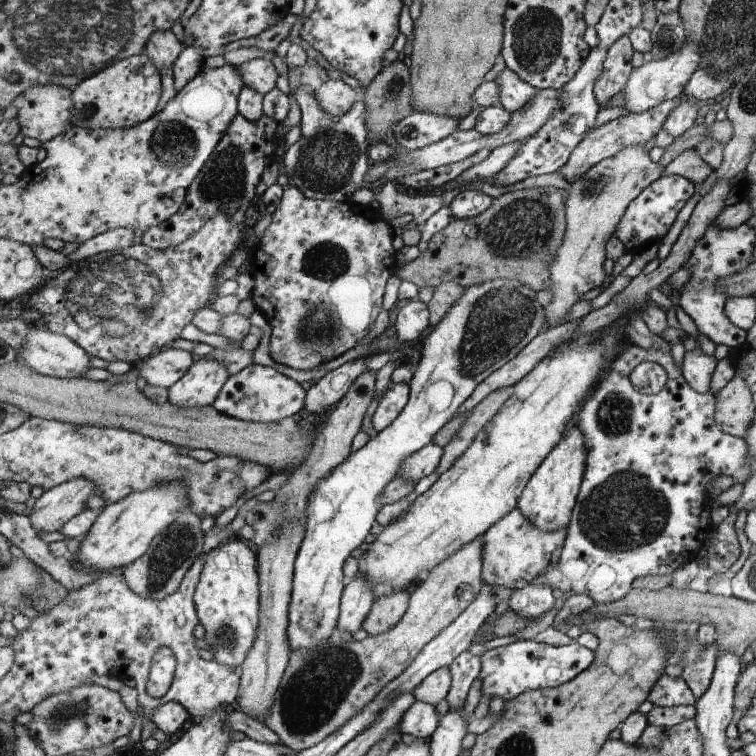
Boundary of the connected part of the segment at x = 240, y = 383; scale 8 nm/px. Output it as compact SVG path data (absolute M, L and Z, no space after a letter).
M253 363L239 374L231 375L213 406L221 414L228 414L245 422L269 423L282 421L283 418L301 417L306 407L308 390L272 367Z

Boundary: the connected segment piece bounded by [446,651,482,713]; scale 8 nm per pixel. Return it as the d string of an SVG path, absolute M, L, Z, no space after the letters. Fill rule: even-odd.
M465 651L450 666L453 682L446 698L449 713L465 706L471 686L481 674L481 660L481 656Z

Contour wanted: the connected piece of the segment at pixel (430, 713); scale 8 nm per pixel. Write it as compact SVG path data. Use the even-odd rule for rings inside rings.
M416 701L404 714L399 729L418 739L430 740L440 725L441 716L432 704Z

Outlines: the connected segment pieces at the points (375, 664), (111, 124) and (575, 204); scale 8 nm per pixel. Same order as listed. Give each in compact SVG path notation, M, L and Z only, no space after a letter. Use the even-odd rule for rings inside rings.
M479 537L436 566L425 582L413 588L405 616L391 630L353 642L335 636L315 650L297 650L290 656L275 708L267 718L268 727L279 734L283 744L296 751L310 749L337 733L375 702L386 686L473 604L483 588L482 572L483 537Z
M143 51L123 58L82 80L74 90L74 126L81 128L133 128L154 117L161 100L161 74L155 60Z
M633 144L629 148L623 148L619 154L602 160L570 186L566 202L566 237L555 262L551 264L553 300L545 306L547 322L543 330L563 324L573 306L583 300L587 292L605 284L607 243L615 235L631 202L649 188L651 183L658 181L663 176L663 170L665 166L651 158L650 151L645 150L645 144Z

